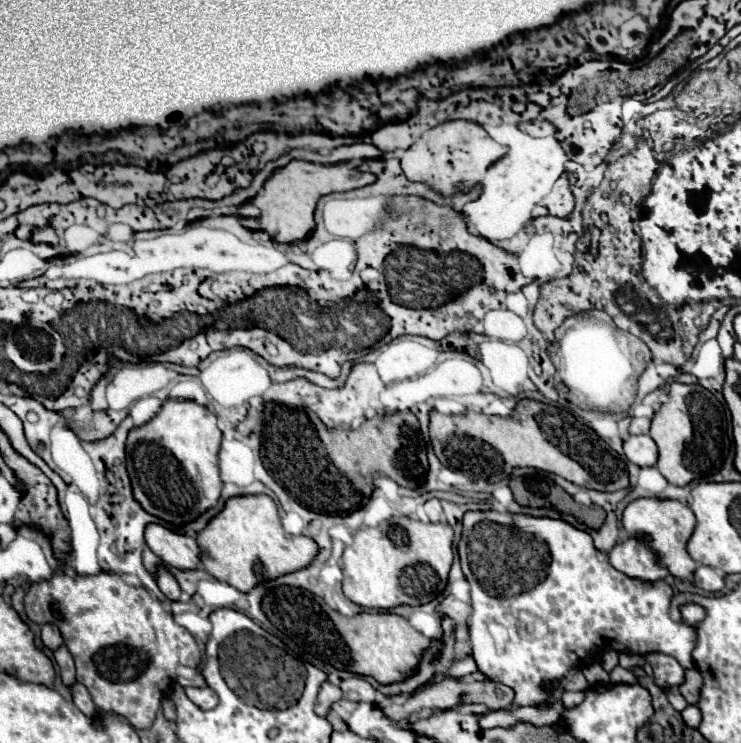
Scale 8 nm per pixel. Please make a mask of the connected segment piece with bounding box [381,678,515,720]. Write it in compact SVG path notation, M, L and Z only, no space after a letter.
M445 678L439 684L419 690L415 694L411 694L403 704L387 704L381 710L389 716L389 718L407 718L423 708L441 708L441 710L451 710L459 704L485 704L489 710L509 710L513 706L513 698L515 692L511 692L511 688L507 688L505 684L499 682L475 682L475 680L453 680L453 678Z

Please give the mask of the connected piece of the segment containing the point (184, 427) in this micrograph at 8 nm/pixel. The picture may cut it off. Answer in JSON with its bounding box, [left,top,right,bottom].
[127,398,223,528]

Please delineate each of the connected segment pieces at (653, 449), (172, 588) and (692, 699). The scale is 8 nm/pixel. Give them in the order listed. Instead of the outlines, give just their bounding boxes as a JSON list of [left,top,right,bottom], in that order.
[[623,434,657,466],[157,564,181,600],[677,668,703,704]]

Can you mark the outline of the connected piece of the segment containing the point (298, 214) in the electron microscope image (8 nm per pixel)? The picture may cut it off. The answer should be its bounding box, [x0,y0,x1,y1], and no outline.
[249,160,375,242]

